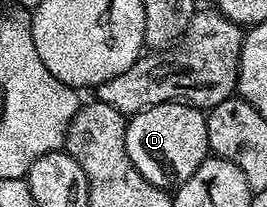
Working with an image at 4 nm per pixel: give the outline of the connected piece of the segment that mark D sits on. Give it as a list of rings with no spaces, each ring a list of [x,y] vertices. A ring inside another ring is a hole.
[[[183,100],[146,107],[128,118],[126,152],[134,168],[142,172],[150,184],[165,188],[181,186],[210,154],[205,111]]]

